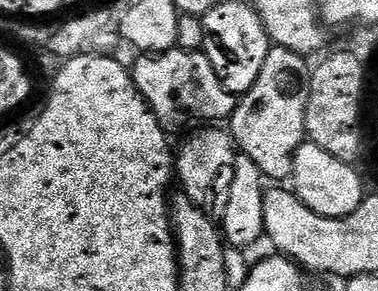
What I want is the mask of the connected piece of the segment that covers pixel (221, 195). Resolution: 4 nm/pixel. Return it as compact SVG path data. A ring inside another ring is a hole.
M212 124L207 128L200 128L197 134L189 133L180 150L174 154L174 174L178 179L179 189L198 208L202 208L213 216L223 216L226 204L230 204L230 188L234 185L236 171L236 156L238 147L227 129Z

